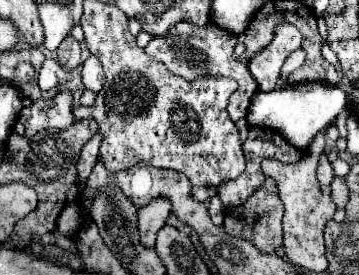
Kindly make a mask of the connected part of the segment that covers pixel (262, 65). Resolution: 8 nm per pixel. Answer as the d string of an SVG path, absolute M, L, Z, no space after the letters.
M280 23L276 27L276 35L270 41L270 45L264 47L258 55L254 55L248 61L248 69L250 69L252 77L256 79L260 91L274 91L276 89L284 59L292 51L300 49L300 41L302 41L300 31L294 25Z

